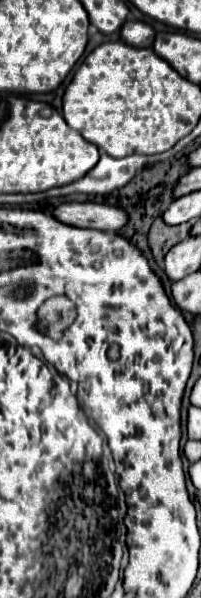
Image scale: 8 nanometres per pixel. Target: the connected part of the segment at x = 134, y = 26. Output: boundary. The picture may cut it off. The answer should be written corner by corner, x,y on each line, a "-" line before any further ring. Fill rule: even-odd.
127,20
121,26
121,40
135,48
151,48
151,42
155,40
155,30
139,20

